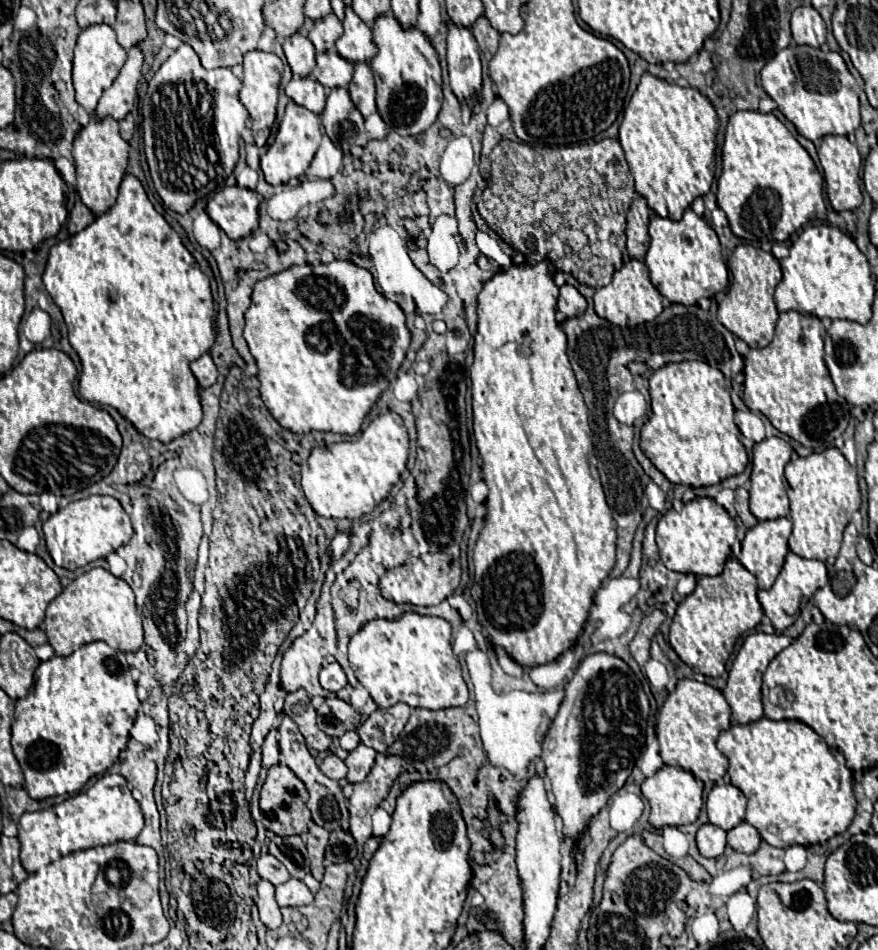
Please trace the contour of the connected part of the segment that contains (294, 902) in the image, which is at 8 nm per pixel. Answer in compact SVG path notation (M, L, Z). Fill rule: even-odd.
M290 878L288 882L276 886L276 902L278 906L306 906L314 902L314 894L302 880Z

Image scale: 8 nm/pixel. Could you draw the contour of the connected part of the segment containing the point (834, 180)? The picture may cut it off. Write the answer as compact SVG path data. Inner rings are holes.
M824 136L818 148L826 180L826 194L836 212L856 210L862 204L860 168L862 158L856 144L846 136Z

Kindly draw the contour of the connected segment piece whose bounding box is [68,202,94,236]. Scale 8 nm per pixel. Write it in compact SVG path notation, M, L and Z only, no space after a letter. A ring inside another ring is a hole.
M76 202L74 210L70 212L70 220L68 220L70 236L74 236L74 232L80 232L82 228L86 228L86 224L90 224L90 220L94 220L92 212L82 202Z

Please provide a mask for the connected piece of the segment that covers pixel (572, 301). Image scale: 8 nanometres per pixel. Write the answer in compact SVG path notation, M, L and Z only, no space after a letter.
M564 284L560 288L560 296L558 296L558 310L562 314L566 314L568 318L582 316L584 310L586 310L586 300L584 300L584 296L574 286Z

